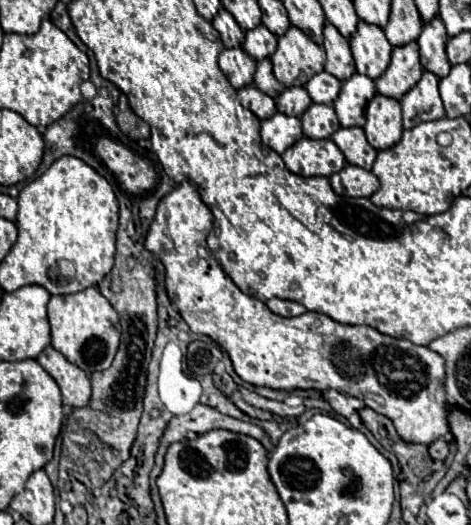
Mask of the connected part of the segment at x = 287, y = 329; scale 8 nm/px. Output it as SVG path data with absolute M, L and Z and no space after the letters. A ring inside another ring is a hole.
M186 181L176 185L156 209L156 217L146 235L146 249L156 253L166 267L166 291L178 313L194 333L212 337L232 359L234 371L250 385L272 389L338 389L346 395L362 399L376 413L392 419L398 435L408 443L430 445L448 431L446 421L446 391L444 391L444 361L428 347L418 347L408 339L388 337L368 325L342 325L324 313L306 311L298 317L280 317L272 313L260 299L244 295L234 281L222 271L220 263L208 251L206 237L212 229L212 213L200 201L198 191Z

